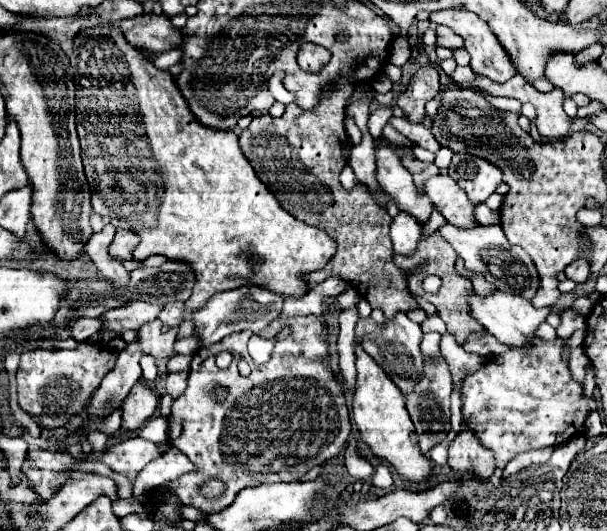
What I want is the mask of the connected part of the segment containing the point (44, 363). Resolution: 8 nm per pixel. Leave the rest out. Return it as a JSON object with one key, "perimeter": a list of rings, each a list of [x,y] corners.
{"perimeter":[[[82,341],[72,351],[28,351],[22,353],[20,367],[16,371],[18,381],[18,403],[20,407],[30,415],[40,415],[42,423],[40,427],[64,427],[72,415],[80,413],[80,409],[86,405],[90,393],[100,385],[102,377],[112,371],[112,365],[116,363],[116,351],[108,349],[106,345],[96,345]]]}

